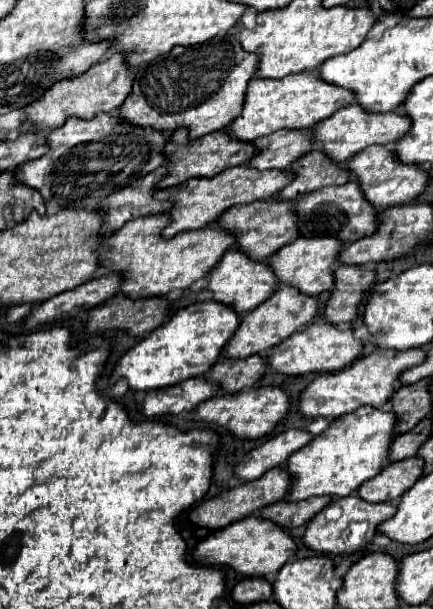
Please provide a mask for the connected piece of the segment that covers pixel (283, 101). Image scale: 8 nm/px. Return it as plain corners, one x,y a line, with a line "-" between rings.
306,70
304,74
288,74
288,78
252,78
242,114
228,128
238,140
256,140
260,136
268,136
282,128
314,128
324,118
330,118
336,110
350,106
352,94
348,90
340,90
340,86
332,86
328,82
320,82
316,78
316,70

